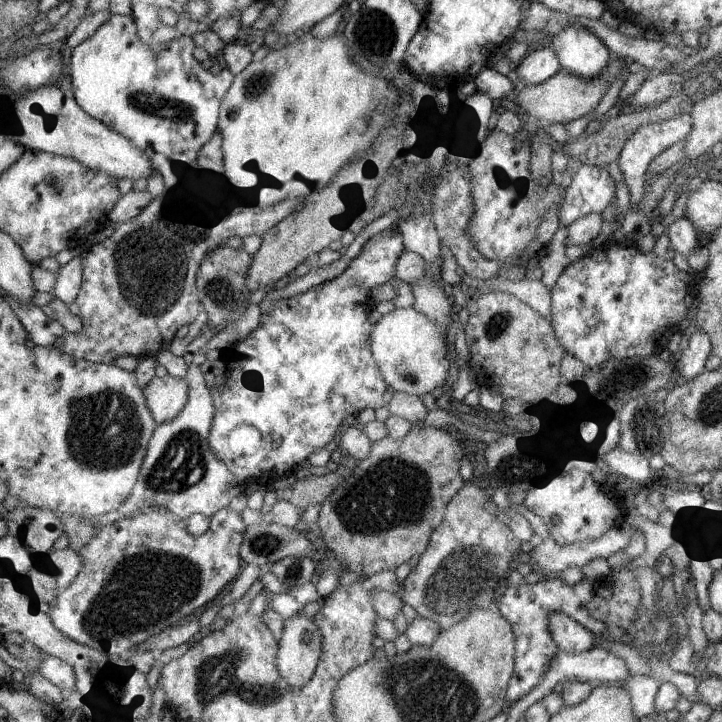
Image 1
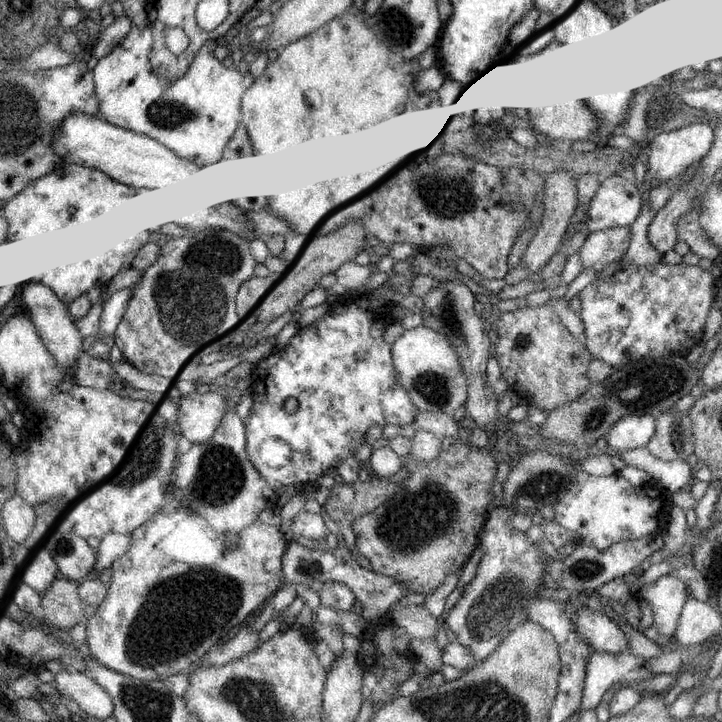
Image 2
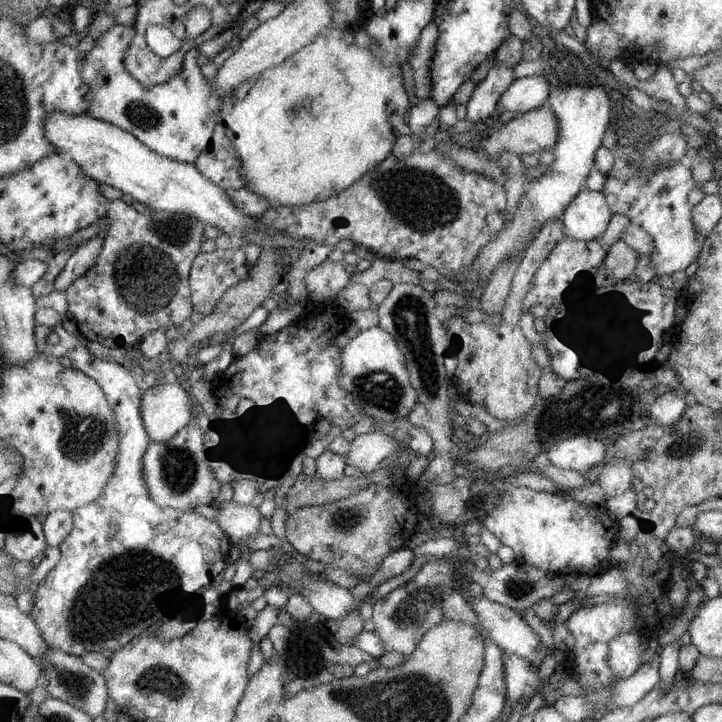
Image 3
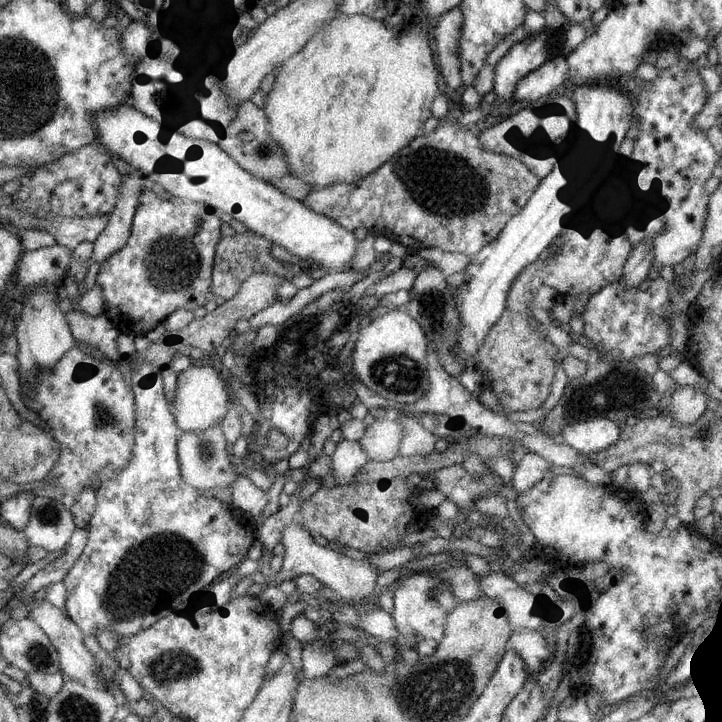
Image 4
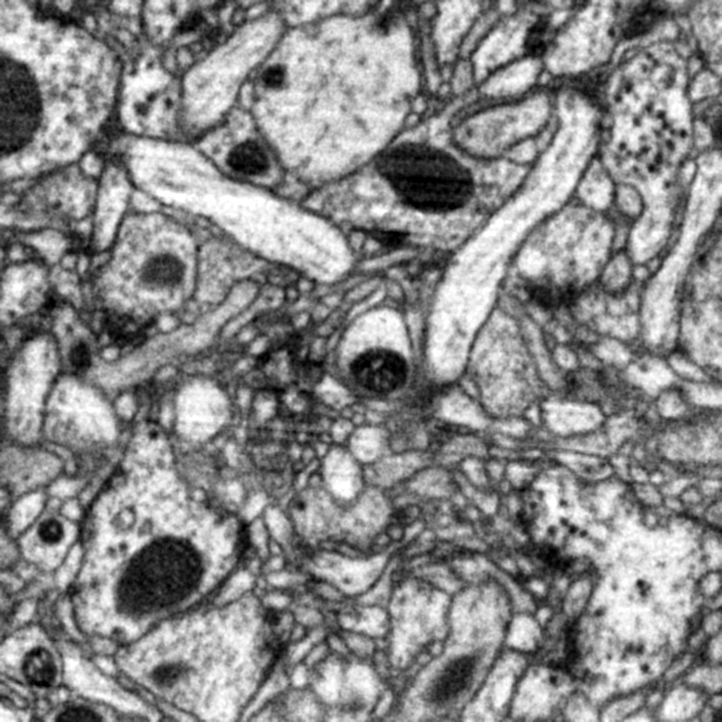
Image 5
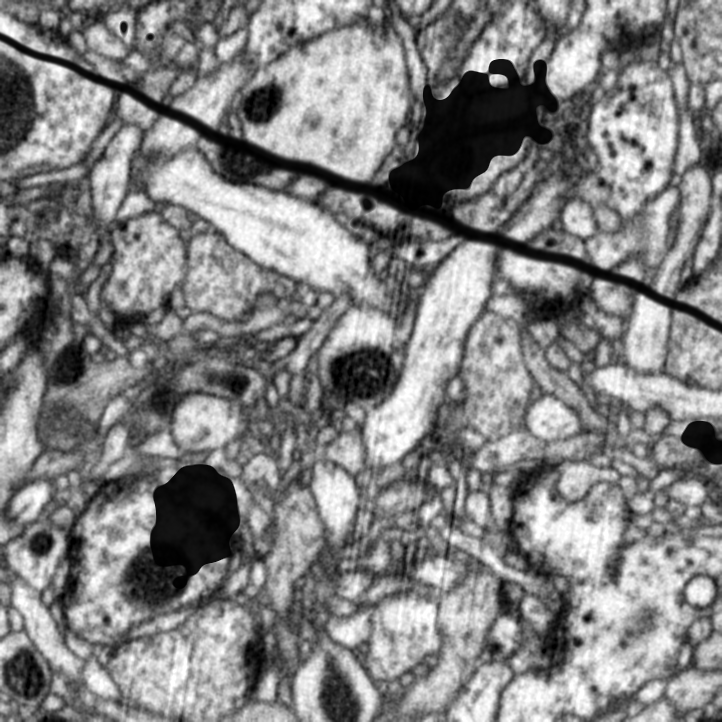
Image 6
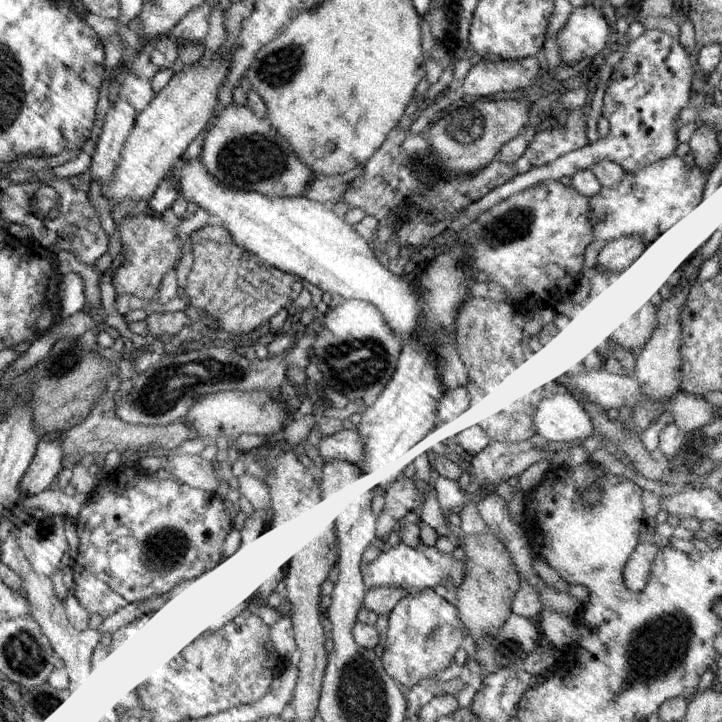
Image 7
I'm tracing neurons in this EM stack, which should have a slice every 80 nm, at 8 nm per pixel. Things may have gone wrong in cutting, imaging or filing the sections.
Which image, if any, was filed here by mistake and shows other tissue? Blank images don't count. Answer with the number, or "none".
none

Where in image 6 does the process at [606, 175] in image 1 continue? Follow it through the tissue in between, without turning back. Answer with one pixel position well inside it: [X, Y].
[578, 217]

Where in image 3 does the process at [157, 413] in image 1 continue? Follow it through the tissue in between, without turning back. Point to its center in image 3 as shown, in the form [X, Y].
[166, 410]

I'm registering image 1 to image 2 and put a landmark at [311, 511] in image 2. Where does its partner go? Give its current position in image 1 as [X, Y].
[276, 496]

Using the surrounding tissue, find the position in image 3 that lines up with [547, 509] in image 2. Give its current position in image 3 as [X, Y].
[488, 520]

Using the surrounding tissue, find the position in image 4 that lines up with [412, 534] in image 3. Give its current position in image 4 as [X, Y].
[436, 518]

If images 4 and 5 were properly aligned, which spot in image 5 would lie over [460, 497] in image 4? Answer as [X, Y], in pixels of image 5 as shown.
[456, 492]

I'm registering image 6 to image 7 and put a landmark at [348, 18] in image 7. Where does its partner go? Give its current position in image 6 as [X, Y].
[339, 49]

